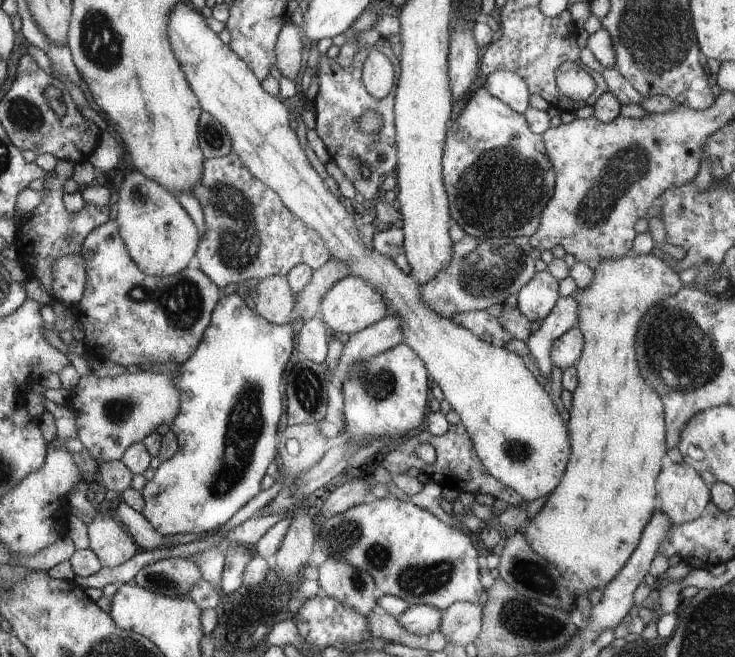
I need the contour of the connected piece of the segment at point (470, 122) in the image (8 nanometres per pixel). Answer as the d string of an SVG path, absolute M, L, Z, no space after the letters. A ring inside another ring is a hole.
M480 81L461 104L448 129L446 152L443 154L443 181L450 195L450 213L466 235L474 238L528 237L539 229L540 218L551 200L556 170L546 154L542 135L536 134L526 116L512 110L496 98Z

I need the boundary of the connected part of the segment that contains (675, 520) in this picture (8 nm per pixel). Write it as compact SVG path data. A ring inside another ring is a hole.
M667 461L659 474L657 486L660 505L672 525L696 520L710 502L710 488L703 475L684 462Z

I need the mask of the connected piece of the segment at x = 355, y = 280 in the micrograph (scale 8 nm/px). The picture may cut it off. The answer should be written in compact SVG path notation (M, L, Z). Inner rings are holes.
M353 274L340 280L330 288L322 298L319 318L329 328L331 333L359 333L376 322L382 321L389 313L387 300L367 279Z

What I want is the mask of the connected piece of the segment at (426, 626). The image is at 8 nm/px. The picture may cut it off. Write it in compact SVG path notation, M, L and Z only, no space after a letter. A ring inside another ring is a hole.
M410 605L408 610L398 616L398 624L414 636L427 635L440 628L443 610L428 605Z

